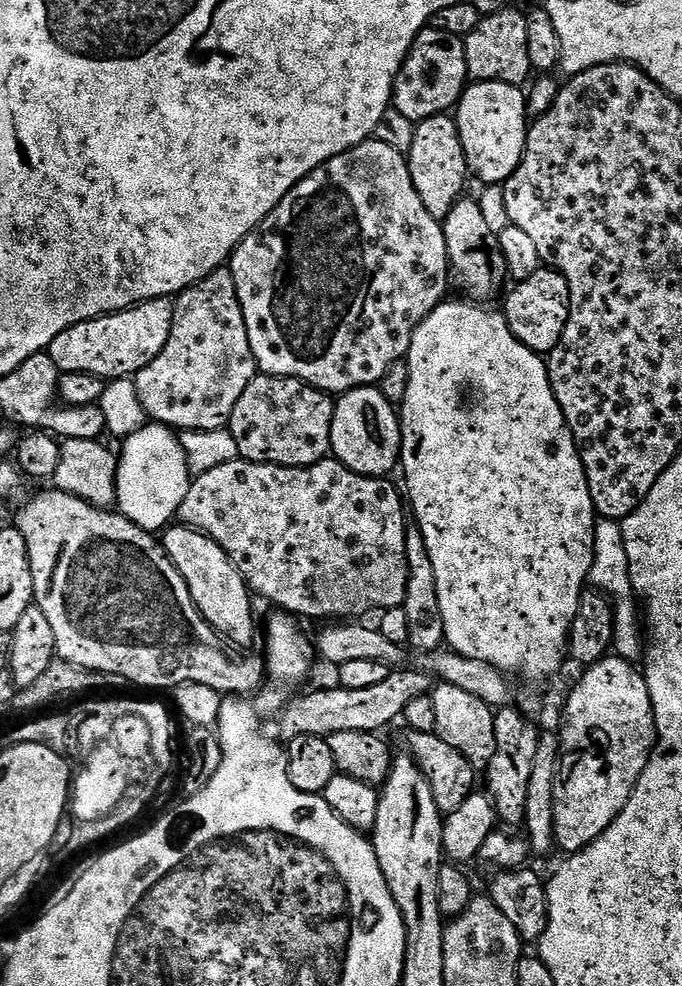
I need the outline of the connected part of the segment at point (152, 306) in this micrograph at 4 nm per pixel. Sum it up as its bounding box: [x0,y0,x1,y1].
[46,296,175,382]

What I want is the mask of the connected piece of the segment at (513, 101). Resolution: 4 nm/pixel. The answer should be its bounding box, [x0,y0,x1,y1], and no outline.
[454,80,530,185]

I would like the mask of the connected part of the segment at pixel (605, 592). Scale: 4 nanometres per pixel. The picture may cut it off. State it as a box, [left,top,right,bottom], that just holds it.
[588,518,646,661]

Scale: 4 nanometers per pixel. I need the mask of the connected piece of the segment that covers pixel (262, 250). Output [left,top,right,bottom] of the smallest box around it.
[230,138,450,394]

